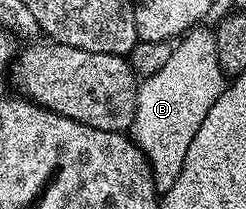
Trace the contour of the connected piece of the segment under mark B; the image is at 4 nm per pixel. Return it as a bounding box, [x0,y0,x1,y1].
[129,29,224,193]

